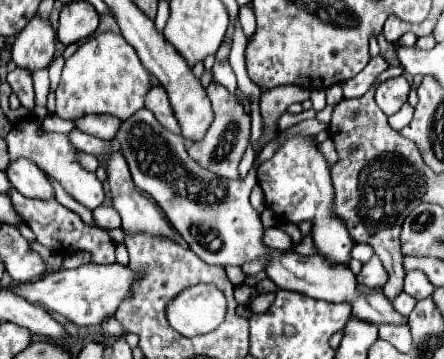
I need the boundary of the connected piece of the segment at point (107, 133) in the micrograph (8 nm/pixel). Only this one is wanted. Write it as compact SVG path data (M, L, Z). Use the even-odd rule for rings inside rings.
M86 115L82 119L76 119L74 123L80 131L88 135L94 135L100 139L114 139L122 119L116 119L114 115Z

